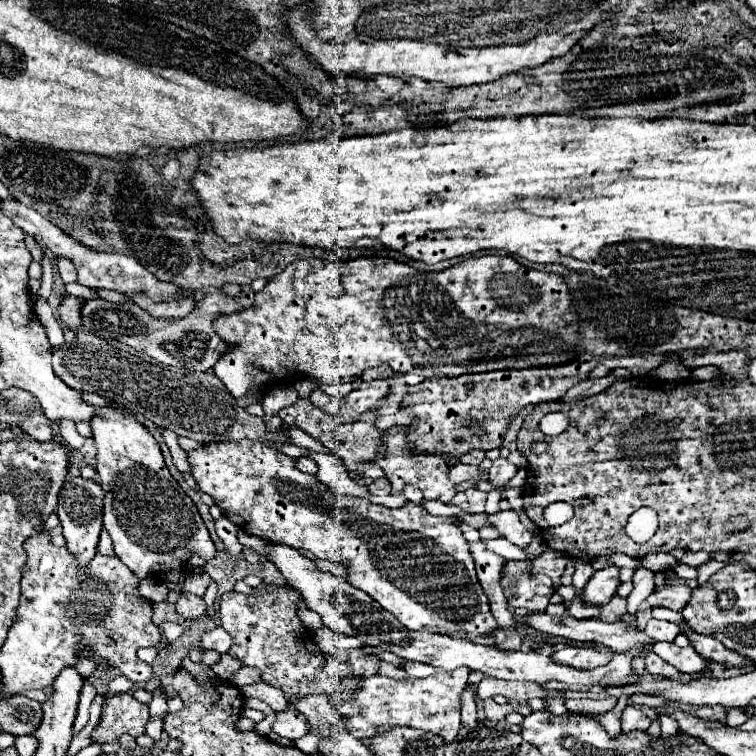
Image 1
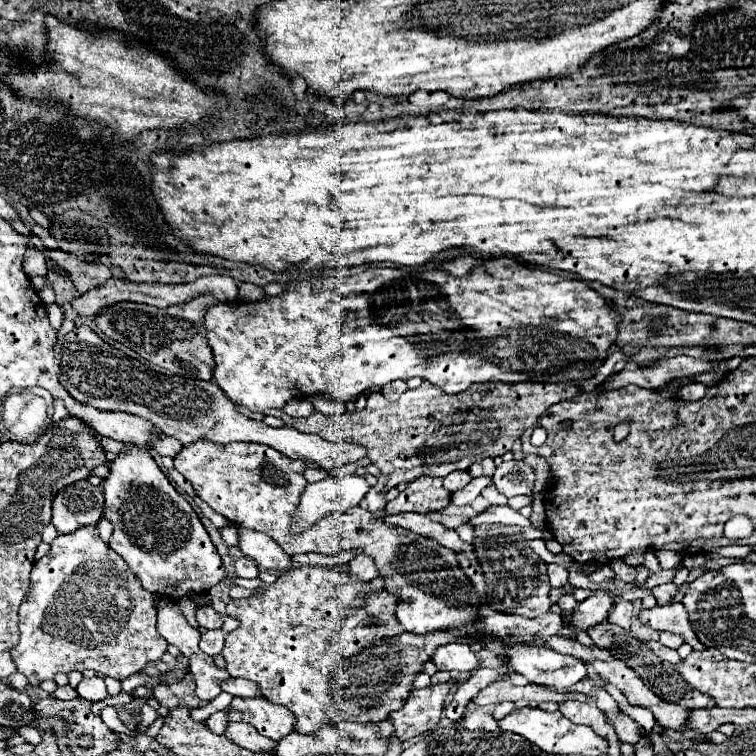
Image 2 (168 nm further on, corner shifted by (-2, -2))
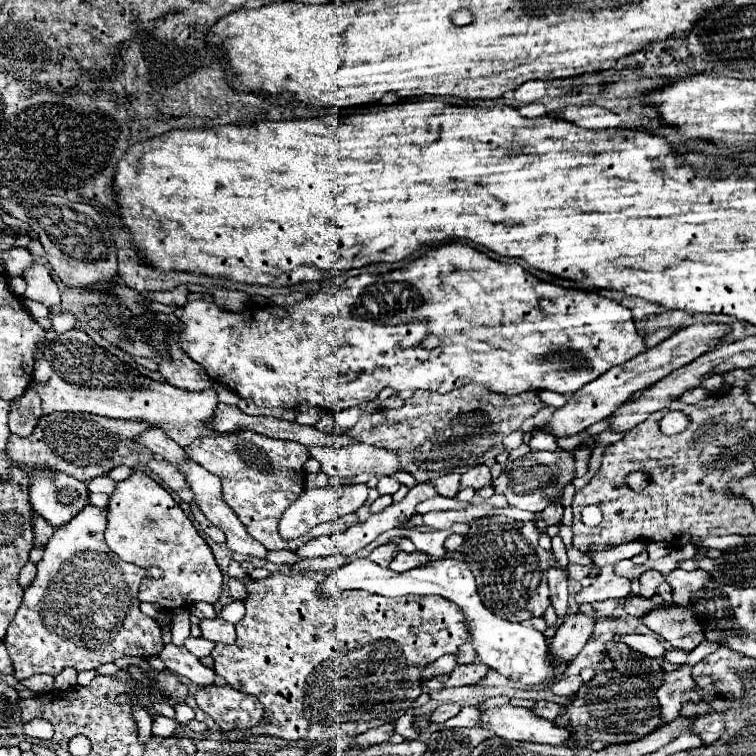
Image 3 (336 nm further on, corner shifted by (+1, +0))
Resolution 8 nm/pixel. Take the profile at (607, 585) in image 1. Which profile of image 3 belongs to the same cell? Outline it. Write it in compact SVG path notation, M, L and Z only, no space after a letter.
M568 613L550 643L552 653L556 653L560 661L570 663L594 633L594 625L596 619L592 613Z

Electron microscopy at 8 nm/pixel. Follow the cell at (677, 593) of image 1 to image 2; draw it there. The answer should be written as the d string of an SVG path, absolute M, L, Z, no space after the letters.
M663 583L663 585L653 587L653 595L655 595L657 603L661 603L661 605L673 601L675 593L677 593L677 585L675 583Z

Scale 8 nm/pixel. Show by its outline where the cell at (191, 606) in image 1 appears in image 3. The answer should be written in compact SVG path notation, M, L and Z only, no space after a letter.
M202 619L200 629L202 629L202 637L214 643L232 643L236 639L234 625L226 623L224 619Z

